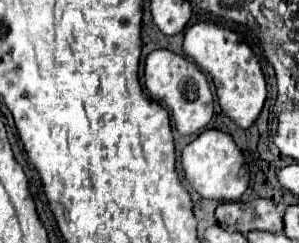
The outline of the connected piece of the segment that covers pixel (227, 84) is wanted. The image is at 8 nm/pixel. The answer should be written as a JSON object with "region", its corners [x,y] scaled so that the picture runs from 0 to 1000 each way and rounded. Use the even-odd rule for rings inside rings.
{"region":[[[656,95],[622,119],[615,152],[615,226],[642,235],[676,284],[709,309],[722,350],[722,391],[742,457],[809,531],[829,531],[870,473],[890,416],[890,325],[849,210],[803,160],[796,136],[716,103],[716,95]]]}

